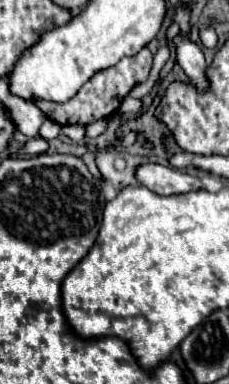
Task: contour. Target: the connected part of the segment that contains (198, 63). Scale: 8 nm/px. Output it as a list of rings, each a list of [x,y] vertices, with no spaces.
[[[182,31],[172,39],[172,43],[176,47],[176,61],[186,71],[192,85],[196,85],[200,91],[206,91],[208,89],[208,79],[204,75],[206,61],[200,47],[194,41],[190,41],[190,37]]]

